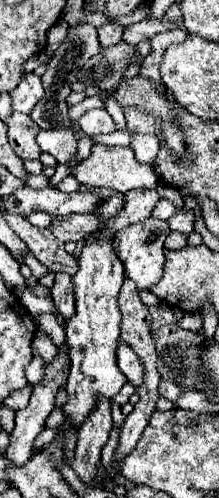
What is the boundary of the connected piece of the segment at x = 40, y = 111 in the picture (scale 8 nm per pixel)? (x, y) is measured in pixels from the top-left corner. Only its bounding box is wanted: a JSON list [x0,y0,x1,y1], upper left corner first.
[32,24,100,128]

